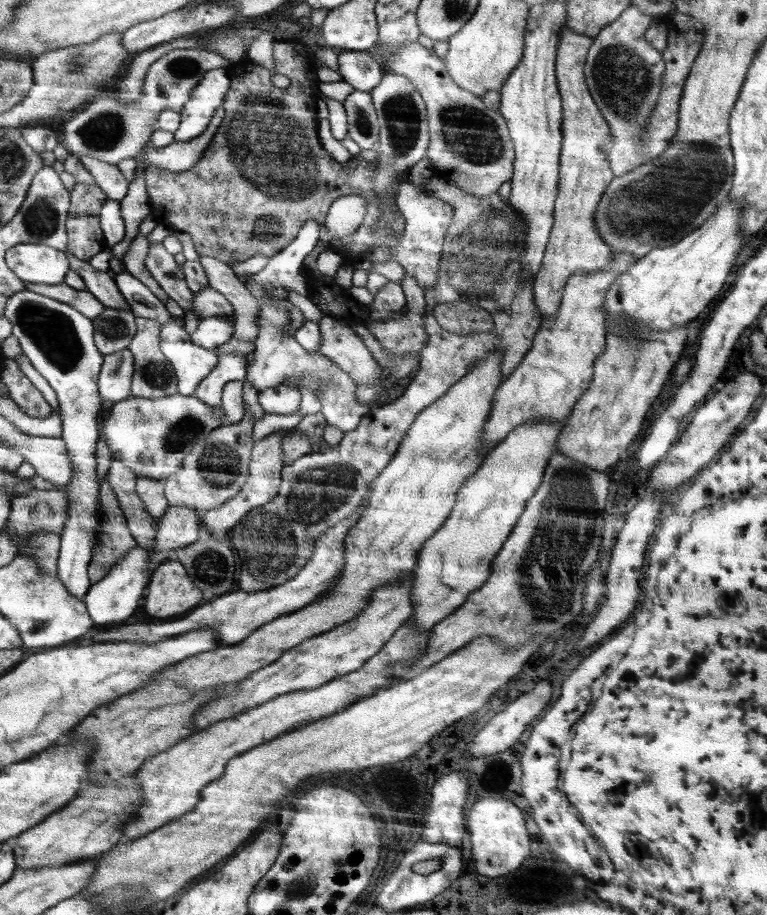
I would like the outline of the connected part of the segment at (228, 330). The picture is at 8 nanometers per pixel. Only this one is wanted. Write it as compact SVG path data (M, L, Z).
M202 317L198 328L189 334L190 340L205 349L214 351L233 337L234 323L224 317Z

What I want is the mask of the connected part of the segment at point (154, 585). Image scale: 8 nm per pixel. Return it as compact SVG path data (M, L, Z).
M166 561L154 568L145 598L146 612L150 616L166 618L187 614L202 600L202 591L188 578L180 561Z

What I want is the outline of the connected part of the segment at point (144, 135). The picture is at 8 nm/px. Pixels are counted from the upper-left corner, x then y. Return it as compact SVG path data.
M206 49L171 50L156 60L144 74L143 93L138 100L120 103L116 92L95 97L84 110L70 116L65 122L62 144L71 155L97 158L112 165L136 158L144 146L151 144L158 128L156 122L160 111L172 109L180 112L204 74L210 70L227 68L230 64L230 60Z

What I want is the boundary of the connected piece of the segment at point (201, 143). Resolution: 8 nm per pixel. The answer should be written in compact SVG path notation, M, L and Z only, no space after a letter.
M222 105L216 108L206 130L196 138L186 142L175 141L163 148L148 147L142 158L144 168L156 166L156 168L162 168L162 170L178 173L190 170L196 162L200 162L200 157L202 157L206 148L212 144L212 138L214 138L216 130L218 130L224 118L224 113Z

